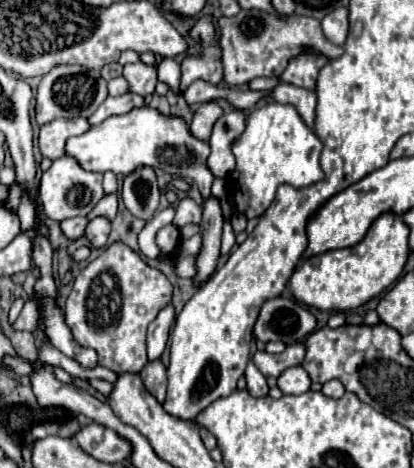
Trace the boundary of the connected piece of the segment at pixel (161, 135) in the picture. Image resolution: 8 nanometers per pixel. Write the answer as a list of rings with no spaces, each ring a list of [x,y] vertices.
[[[144,106],[134,108],[128,114],[106,118],[104,122],[90,126],[84,134],[76,138],[68,138],[66,154],[76,158],[76,162],[88,172],[114,172],[114,174],[130,174],[140,166],[152,166],[166,170],[174,176],[190,178],[196,182],[202,200],[206,202],[212,186],[212,172],[206,168],[206,158],[210,148],[206,142],[194,138],[182,118],[162,116],[158,110]]]

